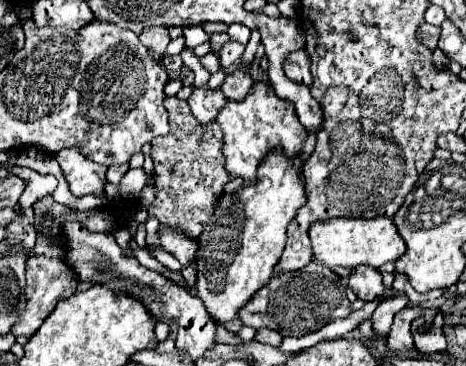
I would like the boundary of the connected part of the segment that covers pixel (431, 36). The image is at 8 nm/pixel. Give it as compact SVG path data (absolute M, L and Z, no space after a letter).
M420 24L420 28L418 28L418 36L420 36L420 40L422 40L422 44L424 46L428 46L428 48L436 48L436 44L438 44L438 40L440 40L440 32L442 32L442 28L440 26L430 26L430 24Z

